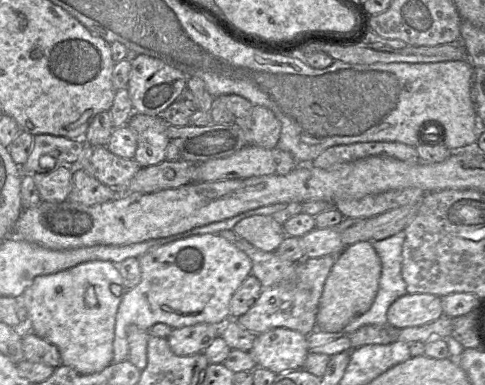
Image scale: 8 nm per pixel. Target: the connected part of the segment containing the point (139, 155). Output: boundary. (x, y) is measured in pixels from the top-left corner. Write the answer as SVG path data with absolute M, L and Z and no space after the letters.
M134 113L127 126L135 133L137 148L134 160L141 168L157 165L165 160L169 139L166 129L169 124L160 116Z

